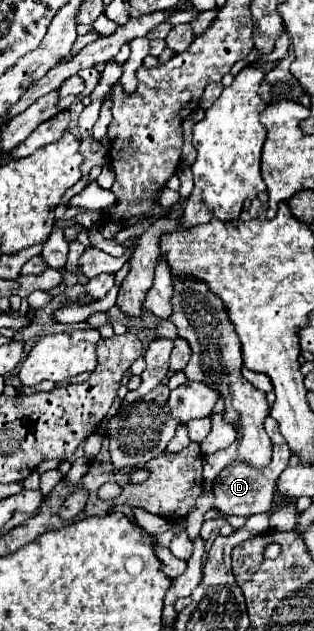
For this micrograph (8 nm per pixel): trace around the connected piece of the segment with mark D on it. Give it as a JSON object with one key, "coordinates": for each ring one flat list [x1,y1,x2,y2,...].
{"coordinates":[[273,417,265,419,265,431,271,439,271,447,273,447,273,457,271,463,265,469,253,469,249,465,245,465,243,461,235,461,231,465,227,465,219,477,213,483,213,493,215,493,215,503,213,507,219,509,225,515,255,515,255,513,265,513,269,511,271,503,273,503,273,495,275,495,275,483,279,479,279,475,283,473,283,469,289,463,291,451,285,443,285,439,281,439,281,433,277,431,277,421]]}

